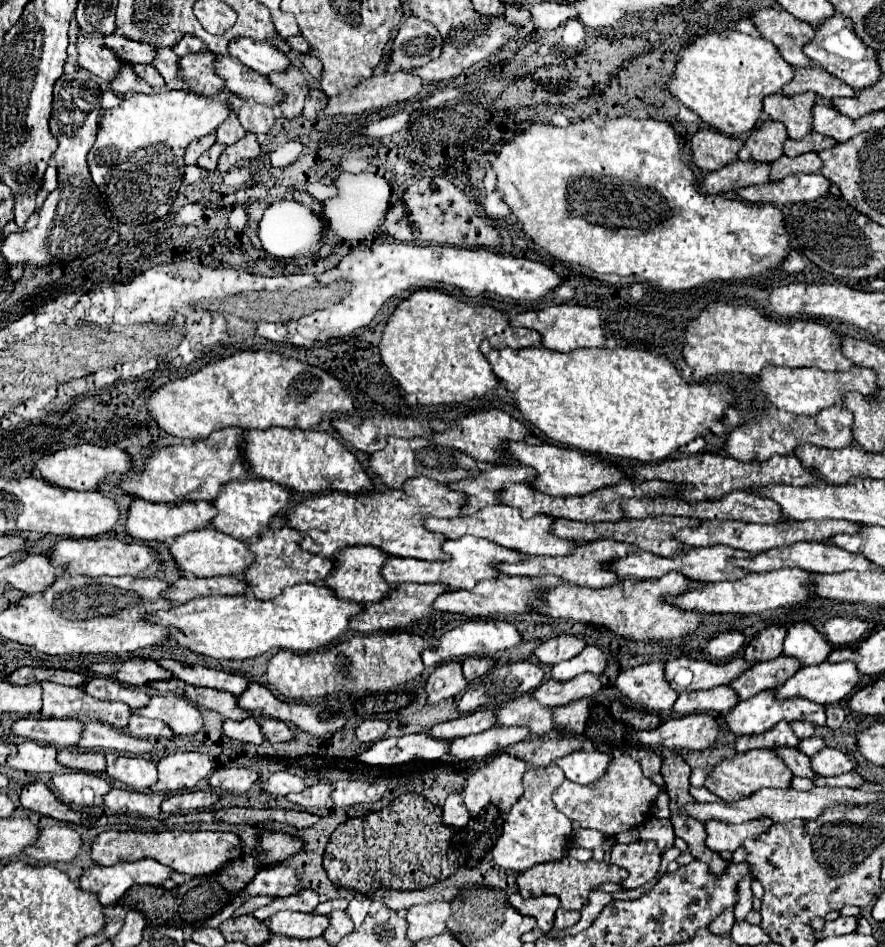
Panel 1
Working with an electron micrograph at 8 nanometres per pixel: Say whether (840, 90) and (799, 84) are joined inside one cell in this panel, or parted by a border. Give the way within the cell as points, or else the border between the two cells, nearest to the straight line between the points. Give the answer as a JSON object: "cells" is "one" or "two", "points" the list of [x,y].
{"cells":"one","points":[[820,88]]}

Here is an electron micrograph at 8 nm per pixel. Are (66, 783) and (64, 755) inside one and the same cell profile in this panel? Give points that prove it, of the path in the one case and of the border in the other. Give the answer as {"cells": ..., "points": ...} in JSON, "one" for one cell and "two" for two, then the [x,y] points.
{"cells":"two","points":[[63,771],[84,772],[99,775],[100,777],[105,776]]}

